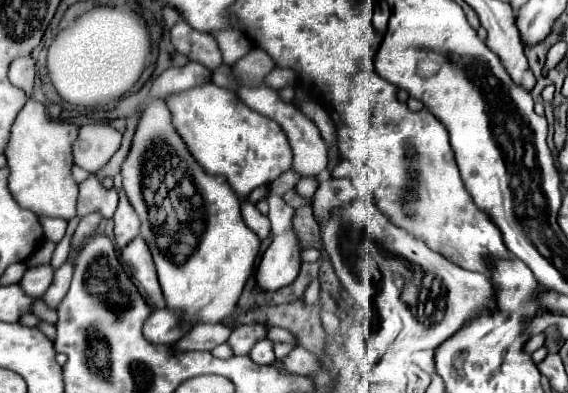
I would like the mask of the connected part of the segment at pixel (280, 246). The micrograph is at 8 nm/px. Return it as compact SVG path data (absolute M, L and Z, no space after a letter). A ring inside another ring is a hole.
M268 195L268 203L270 203L270 221L272 221L272 233L274 233L274 239L270 243L270 247L264 251L262 259L260 259L260 265L258 265L258 271L256 271L256 283L260 289L264 291L276 291L280 287L286 287L290 285L296 277L298 277L298 271L300 271L300 241L294 233L294 227L292 227L292 217L294 217L294 209L290 205L286 205L282 201L282 197L276 197L276 195Z

